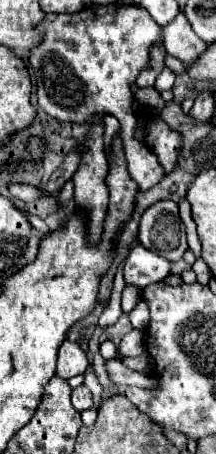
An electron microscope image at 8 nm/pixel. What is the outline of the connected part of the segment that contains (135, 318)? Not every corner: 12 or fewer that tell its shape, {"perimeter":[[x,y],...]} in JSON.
{"perimeter":[[139,300],[129,314],[133,328],[145,330],[149,324],[149,306]]}

